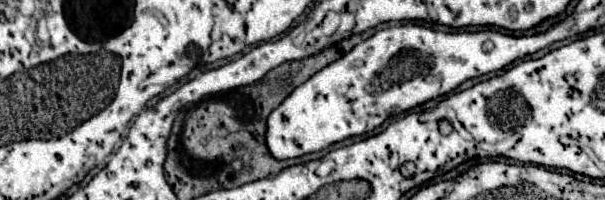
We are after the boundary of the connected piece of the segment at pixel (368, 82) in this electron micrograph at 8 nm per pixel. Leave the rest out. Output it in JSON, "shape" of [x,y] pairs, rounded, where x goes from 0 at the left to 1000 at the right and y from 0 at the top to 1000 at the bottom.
{"shape":[[[939,85],[926,125],[912,135],[902,165],[889,165],[879,185],[860,185],[850,205],[850,175],[823,165],[823,155],[757,155],[757,165],[734,165],[717,155],[694,125],[655,125],[631,145],[618,165],[612,195],[592,215],[579,265],[565,275],[522,375],[516,375],[506,415],[489,435],[440,595],[440,735],[446,775],[460,805],[469,795],[489,795],[519,755],[532,755],[542,725],[562,715],[575,685],[592,685],[602,665],[612,665],[618,635],[625,635],[635,595],[648,575],[661,575],[668,555],[678,555],[711,495],[721,495],[727,475],[737,475],[750,455],[760,415],[770,395],[783,395],[813,355],[826,355],[836,325],[850,315],[853,295],[863,295],[869,275],[879,275],[899,235],[906,235],[916,205],[939,195],[949,165],[942,155],[949,95]]]}

